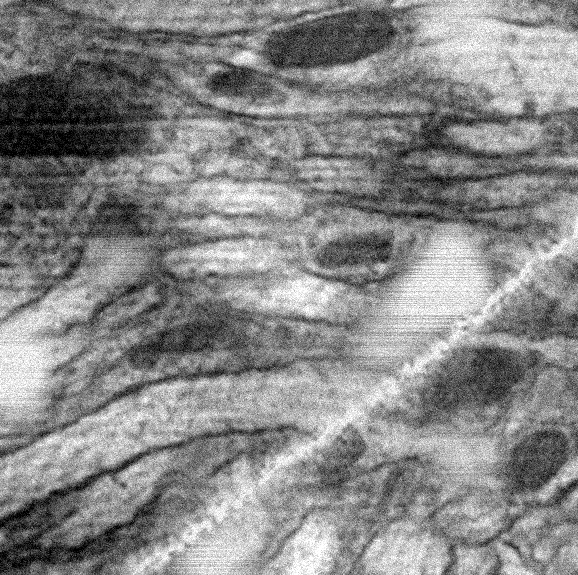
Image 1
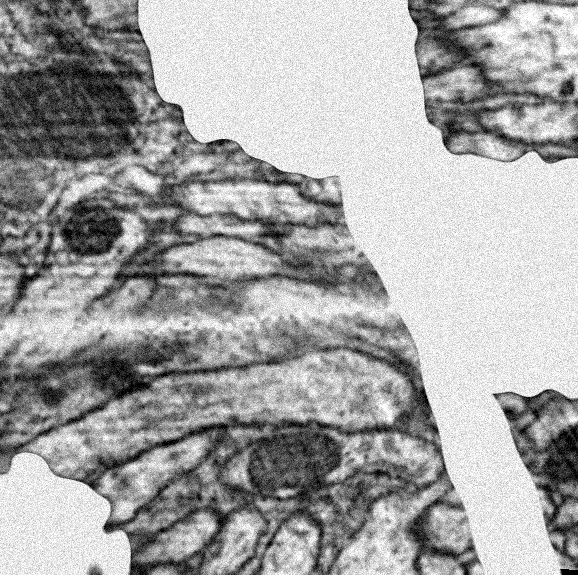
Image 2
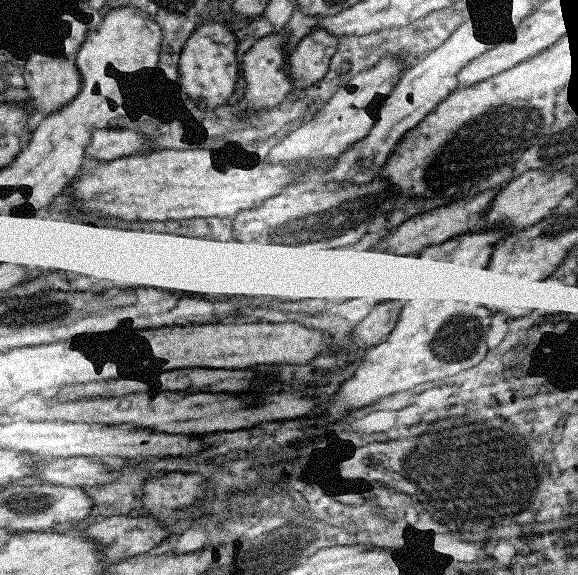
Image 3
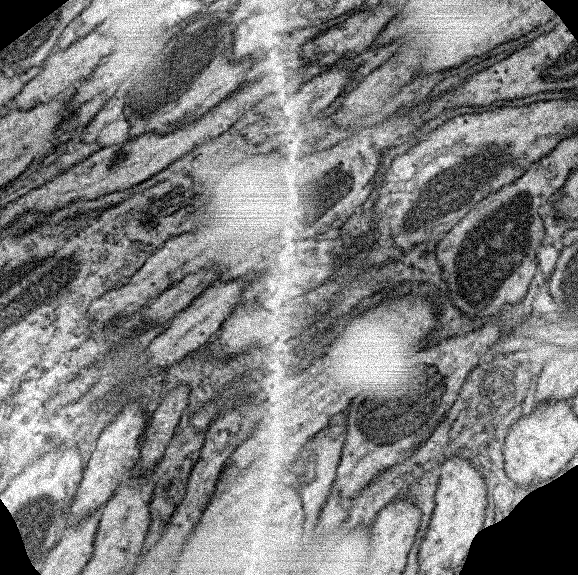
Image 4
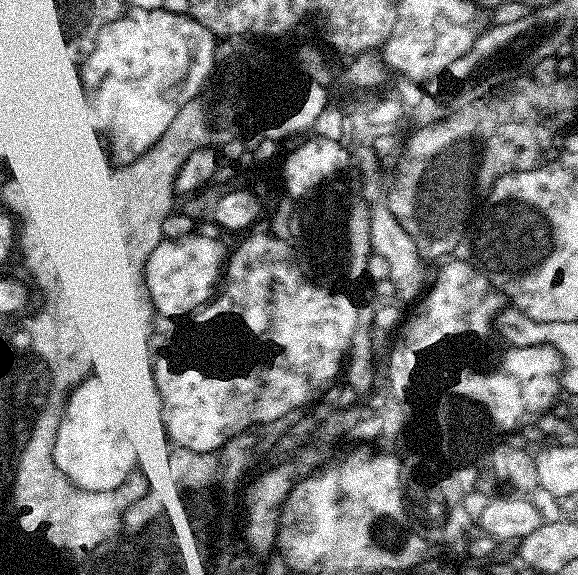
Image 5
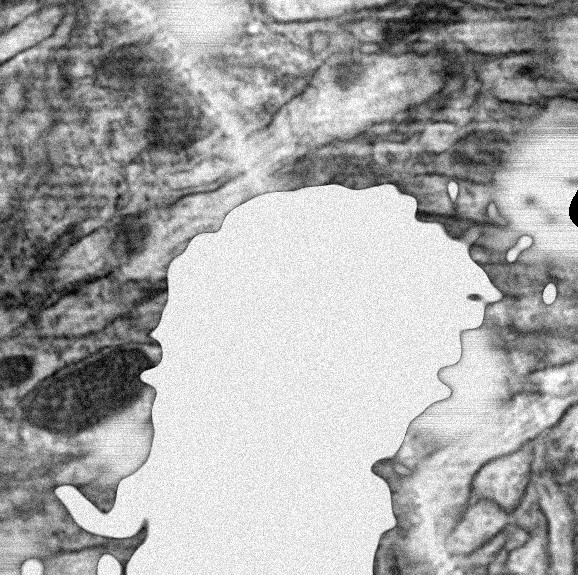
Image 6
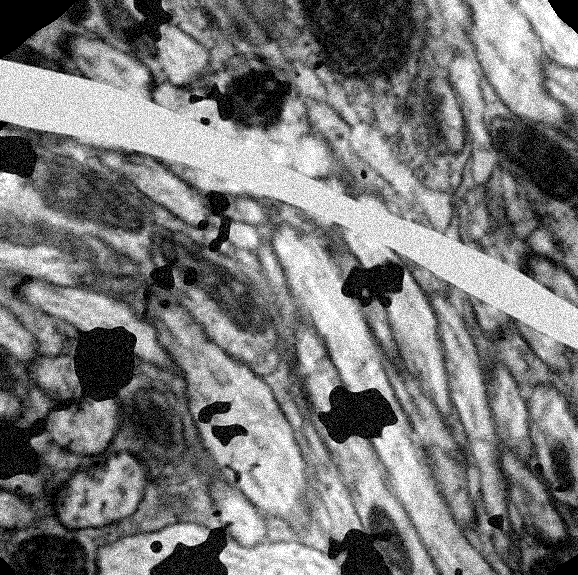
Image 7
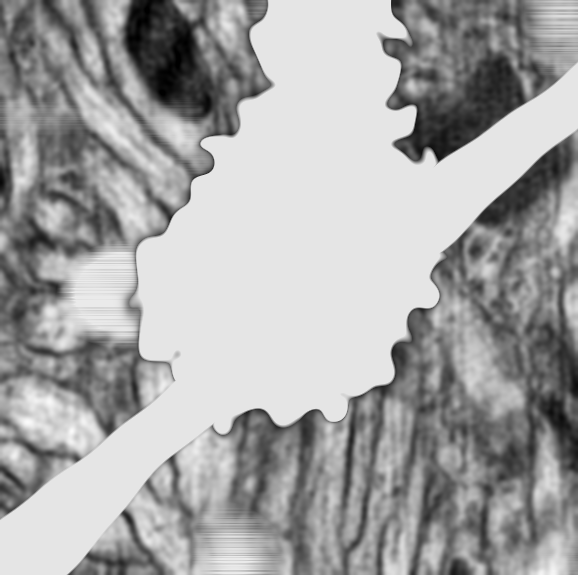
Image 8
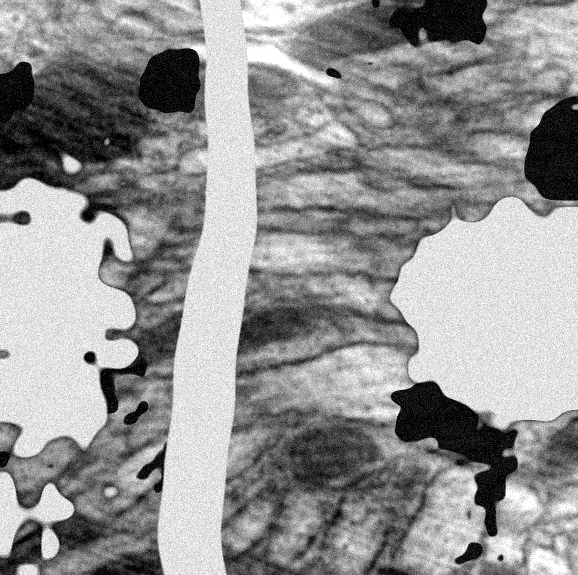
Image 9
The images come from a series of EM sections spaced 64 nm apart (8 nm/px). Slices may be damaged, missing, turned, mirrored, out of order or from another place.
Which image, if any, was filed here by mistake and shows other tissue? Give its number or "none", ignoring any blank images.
5

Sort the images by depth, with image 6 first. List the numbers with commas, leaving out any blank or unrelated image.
6, 8, 3, 7, 9, 2, 1, 4

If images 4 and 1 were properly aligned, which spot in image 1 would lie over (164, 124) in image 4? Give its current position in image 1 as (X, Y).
(285, 81)

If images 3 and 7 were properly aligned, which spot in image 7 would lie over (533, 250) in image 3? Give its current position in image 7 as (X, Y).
(171, 58)

